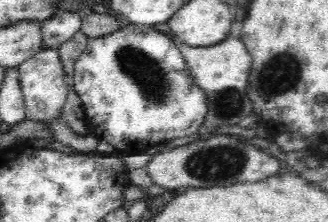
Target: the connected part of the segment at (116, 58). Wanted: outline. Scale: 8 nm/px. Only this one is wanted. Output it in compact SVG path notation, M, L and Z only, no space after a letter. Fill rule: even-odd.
M126 23L103 37L91 38L75 63L72 89L81 100L88 135L107 141L113 145L116 153L137 155L160 143L188 139L197 135L199 127L204 125L207 103L203 91L192 83L191 72L187 71L187 64L183 65L183 55L179 53L177 43L173 43L169 37L172 36L155 33L149 27L137 29L135 25Z

